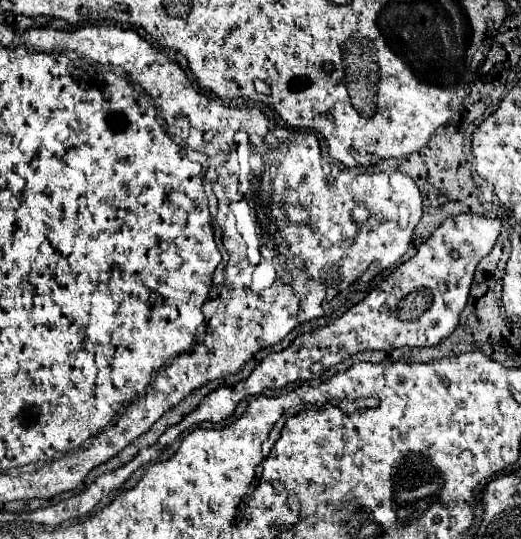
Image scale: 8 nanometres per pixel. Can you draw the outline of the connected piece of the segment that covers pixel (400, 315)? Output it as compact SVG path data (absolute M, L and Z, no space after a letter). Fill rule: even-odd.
M462 213L462 215L450 215L448 219L442 221L442 225L418 247L418 253L408 259L406 263L402 263L396 271L392 271L378 287L378 291L370 291L366 295L366 299L362 299L358 305L350 307L342 317L338 317L336 321L328 323L326 327L318 327L310 333L304 333L300 337L296 337L292 341L290 347L286 347L280 353L270 353L264 361L260 361L254 371L250 373L248 379L244 379L242 383L234 383L230 387L218 387L216 391L212 391L210 395L206 395L202 399L202 403L186 415L186 429L210 421L210 423L220 423L222 419L226 419L228 415L232 415L232 409L246 397L246 395L258 395L264 389L282 389L284 385L288 385L290 381L310 381L321 376L328 370L328 367L346 361L346 357L360 353L360 351L394 351L400 347L434 347L438 345L442 339L446 339L450 333L454 333L454 329L458 327L460 315L466 307L468 301L468 293L470 293L470 285L474 279L474 269L476 265L492 251L498 235L500 235L500 227L502 227L502 219L496 217L480 217L480 215L472 215L472 213ZM320 363L319 371L313 370L312 365Z

